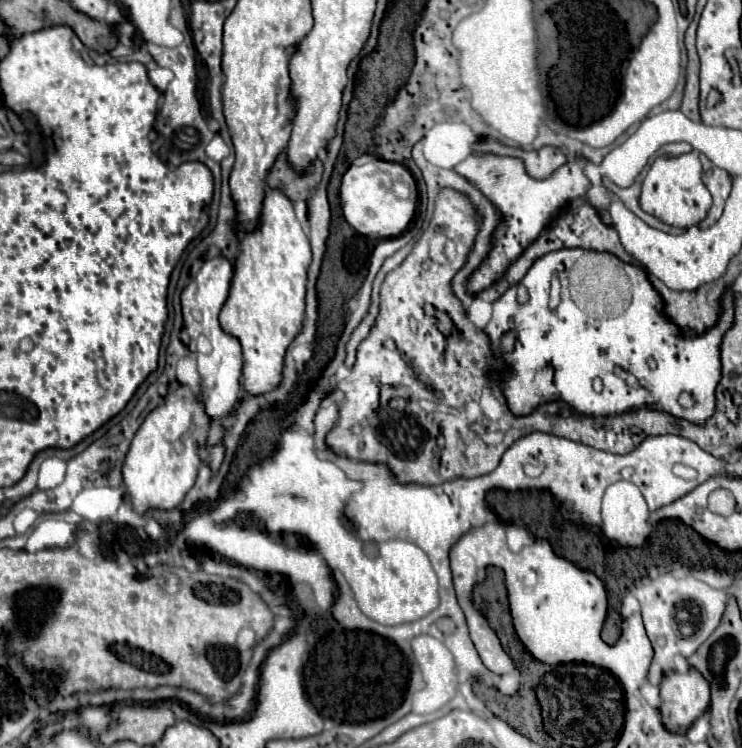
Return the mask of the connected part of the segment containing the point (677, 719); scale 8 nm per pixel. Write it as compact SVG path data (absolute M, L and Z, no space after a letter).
M693 668L685 674L677 674L671 672L663 678L661 682L661 722L669 732L685 732L709 706L709 682L703 680L703 676L699 676L699 672L695 672Z

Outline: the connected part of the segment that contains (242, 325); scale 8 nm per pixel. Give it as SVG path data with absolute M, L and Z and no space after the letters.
M267 188L259 226L245 232L241 238L241 252L233 264L231 290L219 314L223 330L239 338L243 346L245 392L251 396L269 392L281 382L285 350L301 332L305 318L305 282L309 264L309 238L295 218L293 202L281 188Z

